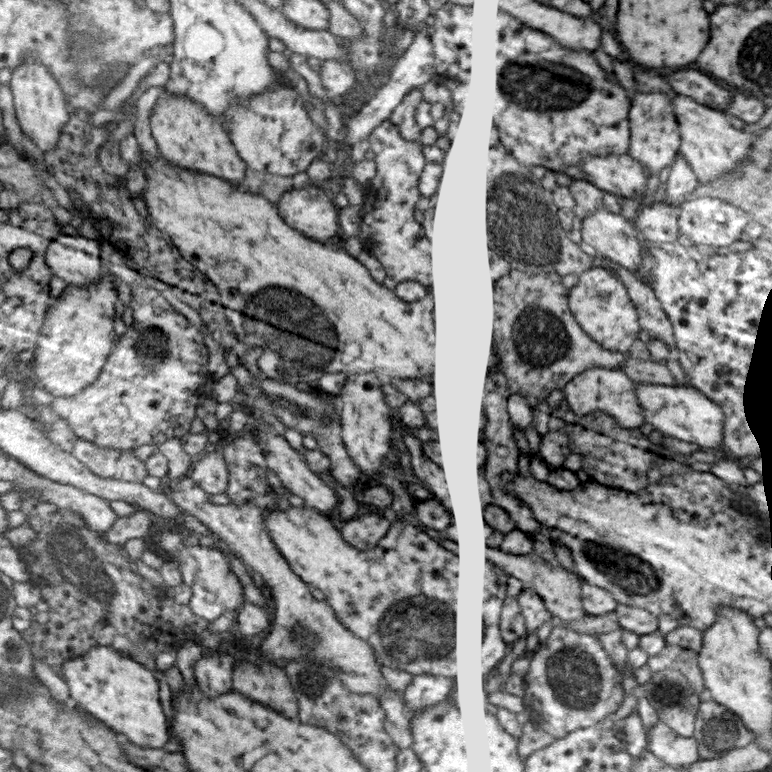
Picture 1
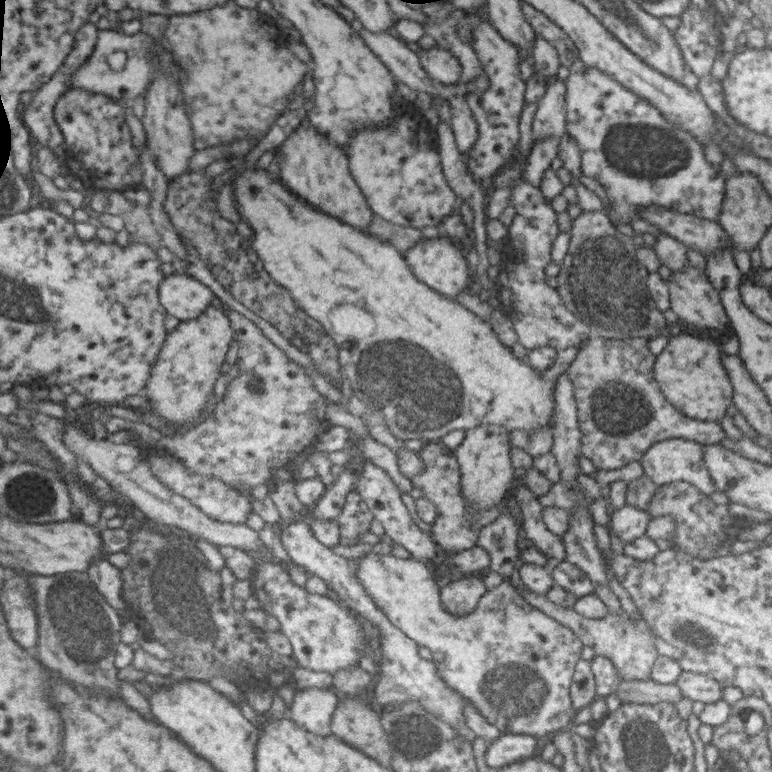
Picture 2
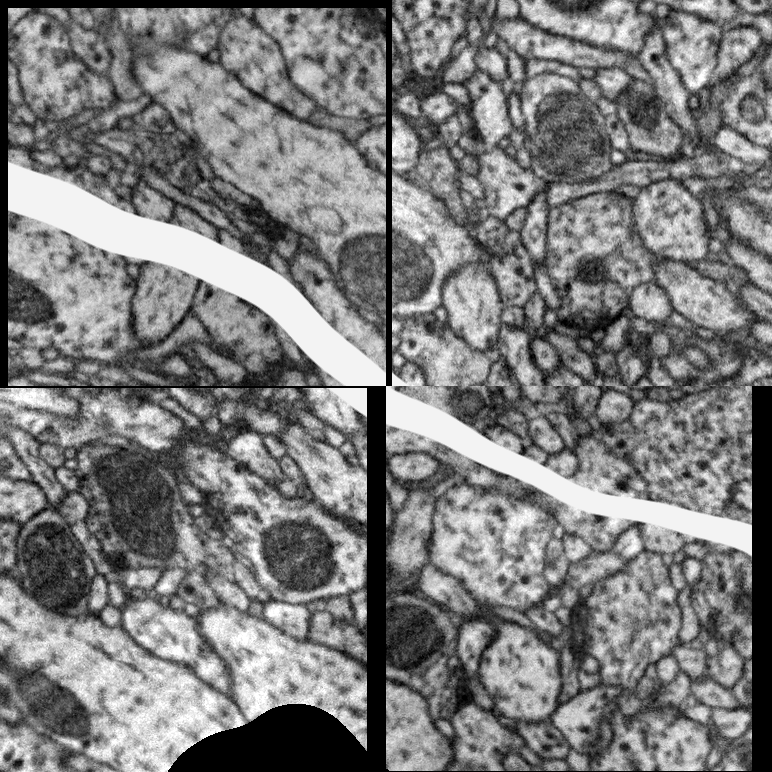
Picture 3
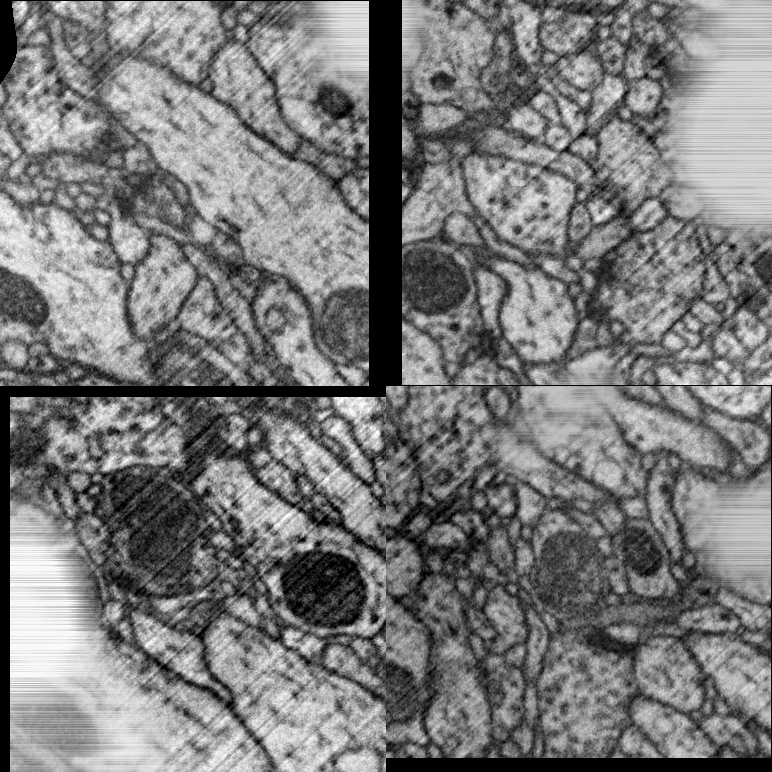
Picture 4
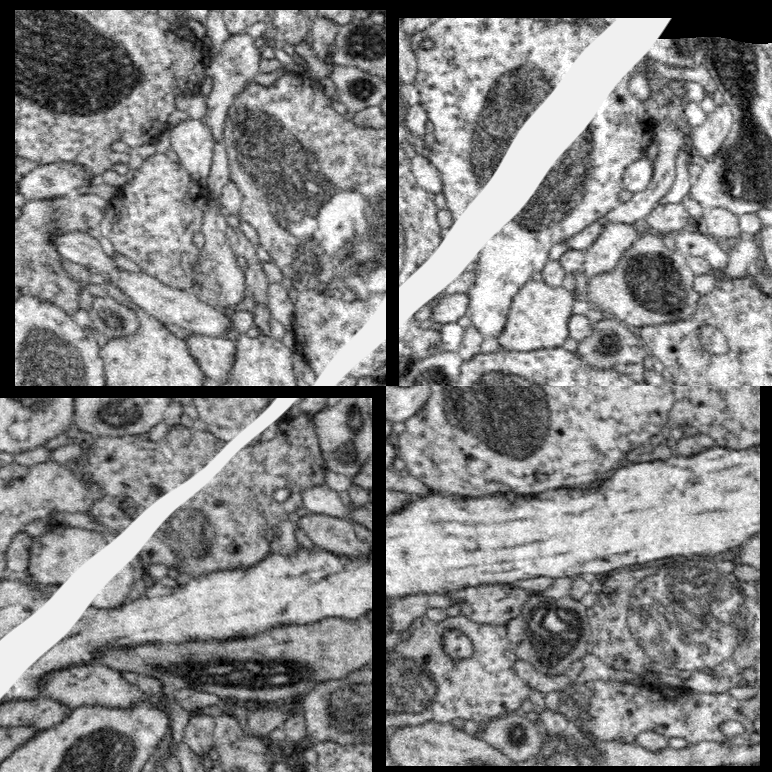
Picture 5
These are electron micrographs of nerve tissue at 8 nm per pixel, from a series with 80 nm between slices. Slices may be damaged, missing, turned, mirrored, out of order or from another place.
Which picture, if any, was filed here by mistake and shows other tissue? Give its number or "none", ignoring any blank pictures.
5

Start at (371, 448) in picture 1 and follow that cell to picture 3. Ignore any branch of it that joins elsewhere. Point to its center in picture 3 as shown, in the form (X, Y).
(472, 301)

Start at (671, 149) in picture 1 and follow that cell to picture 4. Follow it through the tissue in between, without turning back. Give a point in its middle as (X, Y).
(696, 501)

